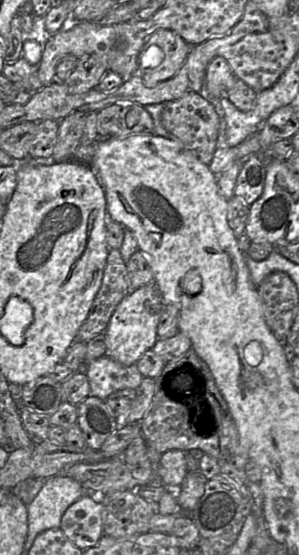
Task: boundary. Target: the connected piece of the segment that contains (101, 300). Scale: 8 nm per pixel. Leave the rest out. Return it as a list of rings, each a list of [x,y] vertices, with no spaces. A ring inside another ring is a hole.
[[[117,249],[108,253],[101,286],[84,323],[79,328],[76,341],[87,342],[103,333],[116,307],[129,294],[126,263]]]

